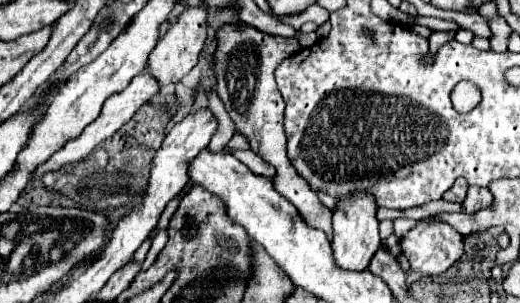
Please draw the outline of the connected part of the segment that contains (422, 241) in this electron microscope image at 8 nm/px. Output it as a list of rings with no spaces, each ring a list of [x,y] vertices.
[[[438,215],[426,217],[416,227],[412,227],[400,239],[400,247],[404,257],[410,261],[412,271],[420,275],[428,275],[428,277],[436,277],[444,273],[446,269],[450,269],[456,261],[464,257],[464,237],[452,225],[448,225],[446,221],[440,221]]]

